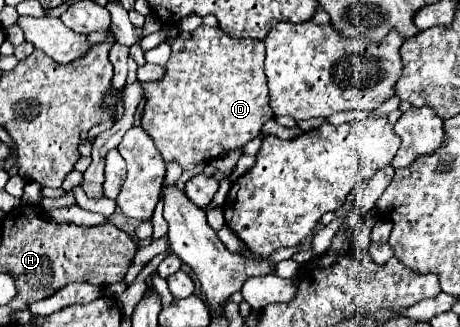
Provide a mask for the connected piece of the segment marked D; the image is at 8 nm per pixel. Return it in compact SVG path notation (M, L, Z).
M199 26L189 40L175 38L171 42L171 58L167 62L167 76L161 82L143 84L145 88L145 114L141 120L143 130L153 138L165 162L177 160L183 170L193 170L201 162L207 164L219 154L243 148L253 140L261 126L273 118L269 106L267 76L263 72L265 44L251 38L231 38L221 28Z

